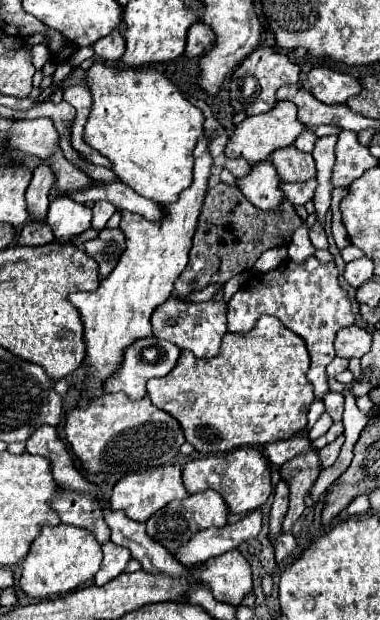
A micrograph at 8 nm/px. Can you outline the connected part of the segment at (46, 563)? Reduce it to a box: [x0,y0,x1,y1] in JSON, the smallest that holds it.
[19,525,101,599]

